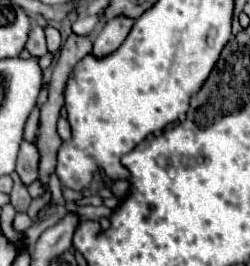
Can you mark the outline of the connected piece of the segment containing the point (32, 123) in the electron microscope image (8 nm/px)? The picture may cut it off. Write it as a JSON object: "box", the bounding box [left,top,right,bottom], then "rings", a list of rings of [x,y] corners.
{"box":[25,108,39,142],"rings":[[[35,108],[25,124],[25,140],[35,142],[37,140],[37,130],[39,130],[39,108]]]}

